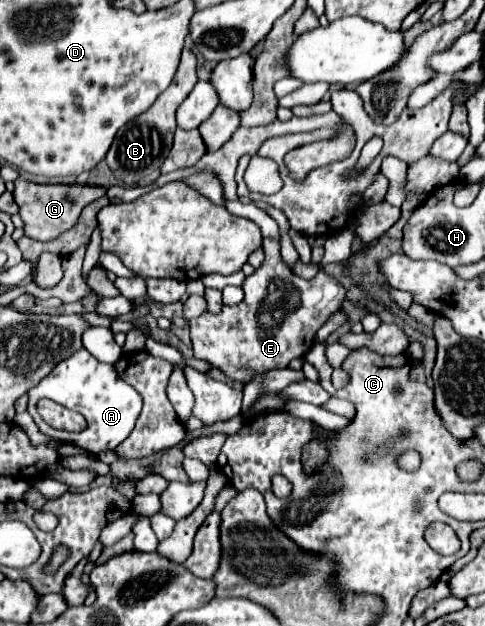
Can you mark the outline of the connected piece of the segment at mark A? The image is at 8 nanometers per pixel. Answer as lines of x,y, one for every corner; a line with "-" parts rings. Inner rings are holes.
79,349
71,357
67,357
67,361
61,361
27,395
29,395
27,411
33,417
33,421
35,421
35,425
39,427
41,433
45,433
51,438
59,439
59,441
71,443
75,447
81,447
81,449
85,449
85,451
89,451
93,455
99,455
101,451
115,449
121,441
125,441
127,435
133,431
135,421
137,421
137,417
141,413
141,397
139,397
137,389
127,385
119,377
119,373
115,373
113,365
97,361
87,349
-
43,397
53,399
55,403
81,413
87,419
87,429
81,431
81,433
69,433
69,431
57,431
53,427
49,427
45,421
41,421
41,417
39,417
39,413
35,409
37,401
43,399

